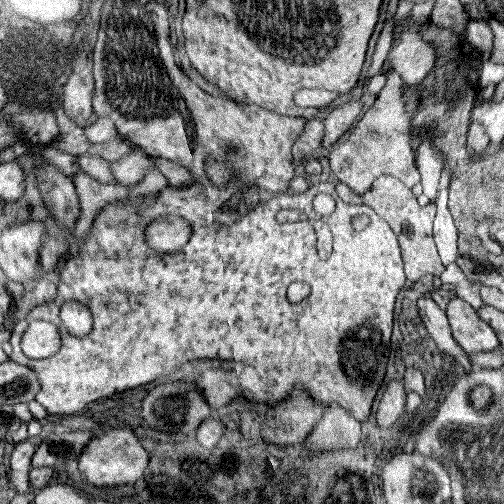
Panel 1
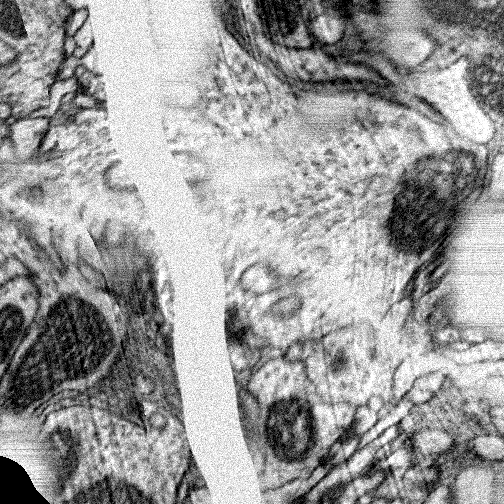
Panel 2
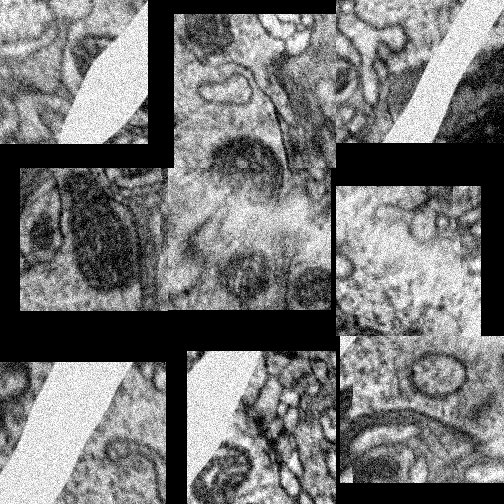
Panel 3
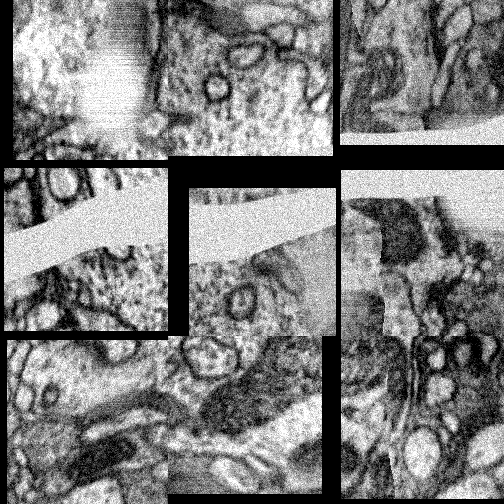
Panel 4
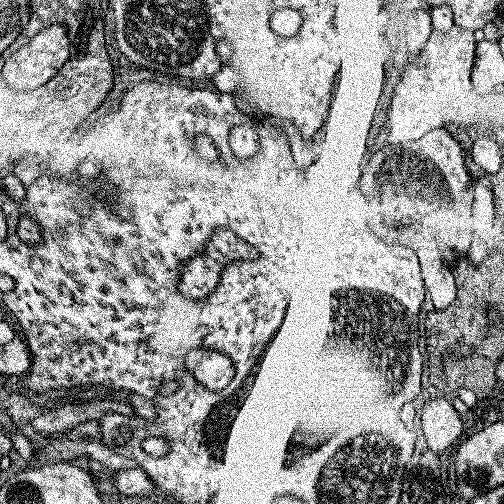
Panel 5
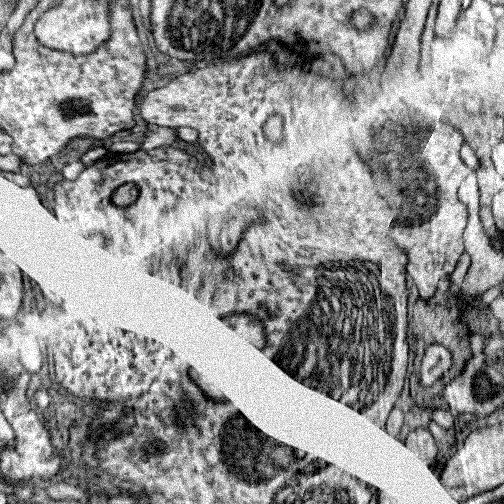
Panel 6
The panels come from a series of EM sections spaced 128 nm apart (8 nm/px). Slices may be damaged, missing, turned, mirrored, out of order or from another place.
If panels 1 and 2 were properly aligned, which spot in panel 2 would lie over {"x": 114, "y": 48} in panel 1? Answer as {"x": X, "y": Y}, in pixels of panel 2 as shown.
{"x": 42, "y": 345}

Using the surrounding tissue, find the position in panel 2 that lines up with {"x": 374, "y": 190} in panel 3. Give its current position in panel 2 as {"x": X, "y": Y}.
{"x": 69, "y": 289}

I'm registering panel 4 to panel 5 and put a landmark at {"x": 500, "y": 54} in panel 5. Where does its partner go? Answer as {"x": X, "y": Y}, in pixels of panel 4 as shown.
{"x": 461, "y": 7}

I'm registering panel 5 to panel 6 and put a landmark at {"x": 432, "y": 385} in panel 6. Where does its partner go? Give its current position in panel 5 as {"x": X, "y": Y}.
{"x": 457, "y": 378}

